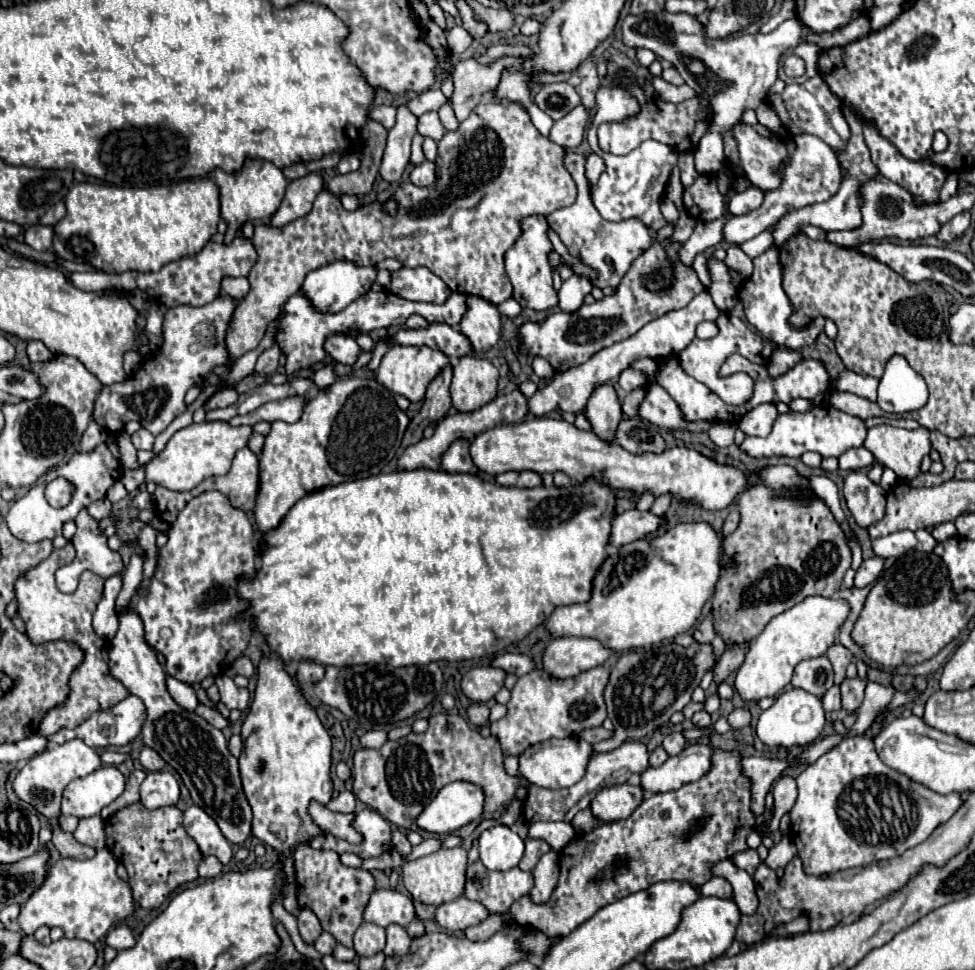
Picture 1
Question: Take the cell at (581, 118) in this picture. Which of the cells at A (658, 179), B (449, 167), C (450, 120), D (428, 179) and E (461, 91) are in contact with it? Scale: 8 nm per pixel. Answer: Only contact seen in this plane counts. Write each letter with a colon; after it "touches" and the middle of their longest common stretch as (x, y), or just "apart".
A: touches (587, 127)
B: touches (557, 143)
C: apart
D: apart
E: apart

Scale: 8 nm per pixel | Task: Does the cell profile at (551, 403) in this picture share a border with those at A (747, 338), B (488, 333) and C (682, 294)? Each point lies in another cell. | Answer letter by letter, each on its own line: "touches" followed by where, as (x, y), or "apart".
A: touches (686, 345)
B: apart
C: touches (632, 333)

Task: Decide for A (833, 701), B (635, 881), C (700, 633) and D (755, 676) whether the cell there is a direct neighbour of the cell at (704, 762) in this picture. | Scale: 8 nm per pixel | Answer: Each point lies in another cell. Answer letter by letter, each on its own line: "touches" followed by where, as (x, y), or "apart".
A: apart
B: touches (686, 783)
C: apart
D: apart

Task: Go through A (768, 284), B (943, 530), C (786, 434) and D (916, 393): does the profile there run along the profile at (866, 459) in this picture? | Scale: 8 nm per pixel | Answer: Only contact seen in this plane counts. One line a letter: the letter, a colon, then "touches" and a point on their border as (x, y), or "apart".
A: apart
B: apart
C: touches (849, 449)
D: apart

